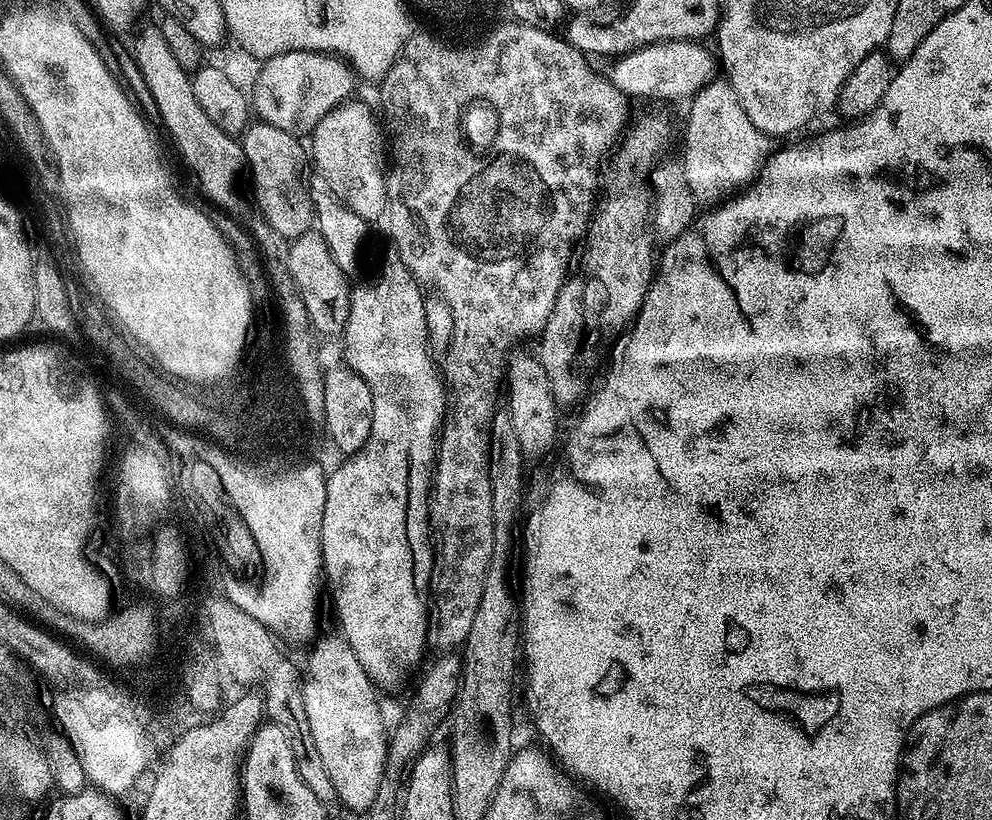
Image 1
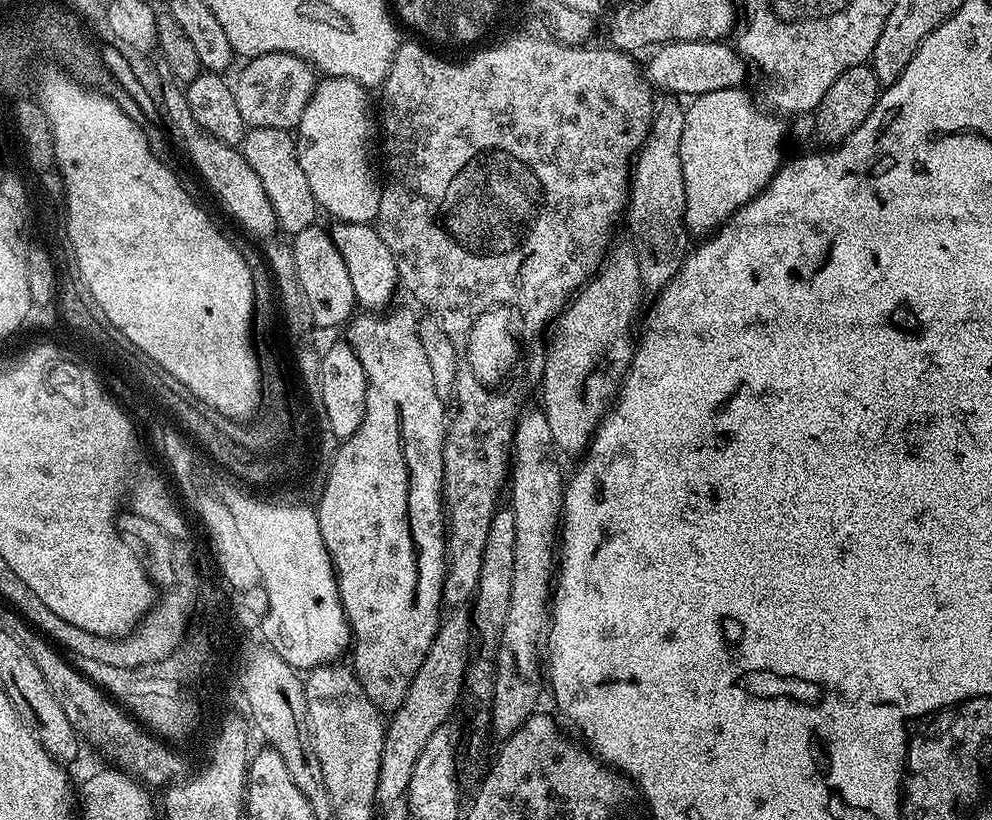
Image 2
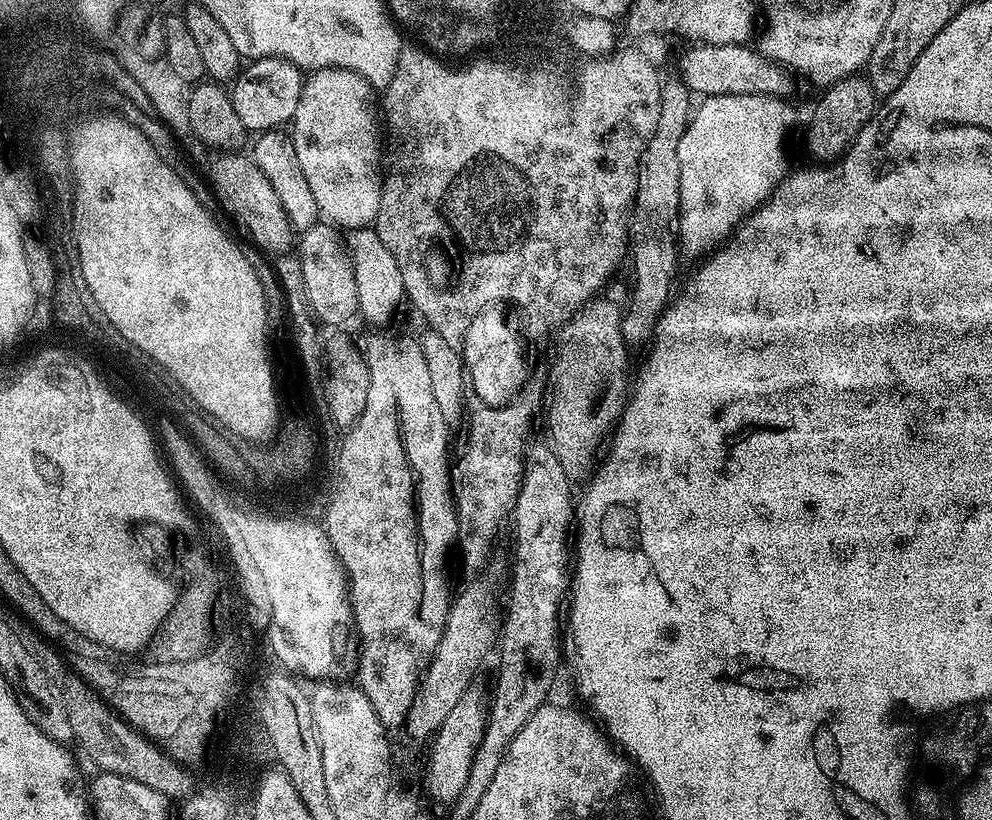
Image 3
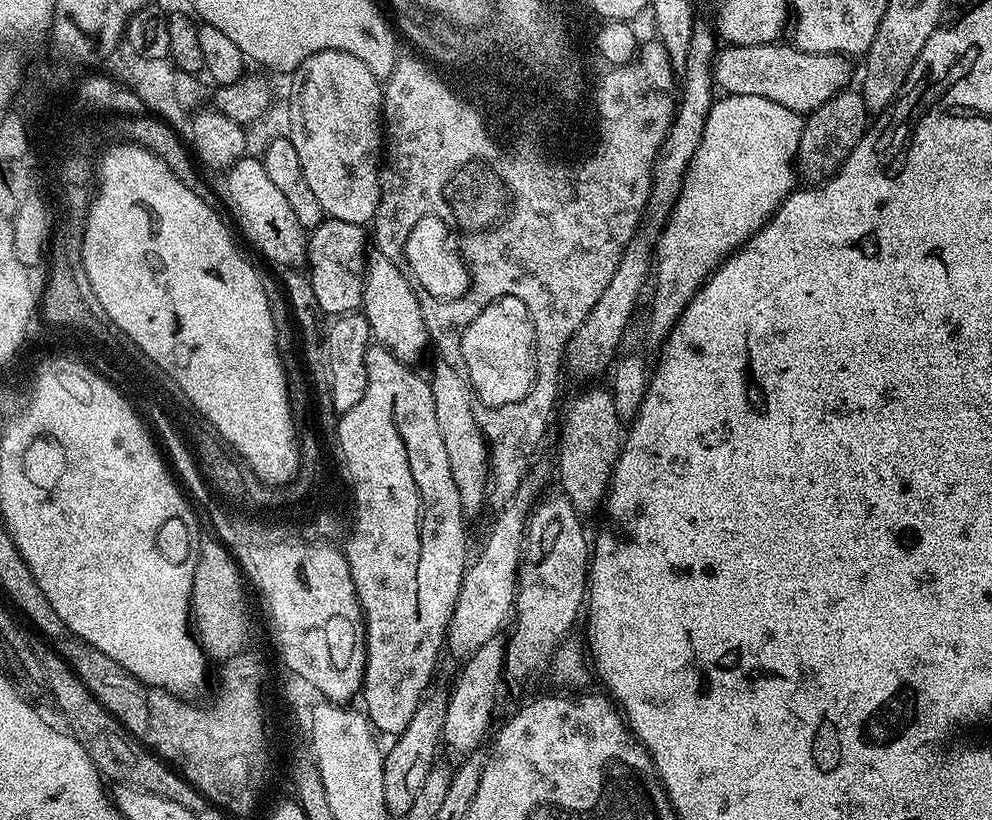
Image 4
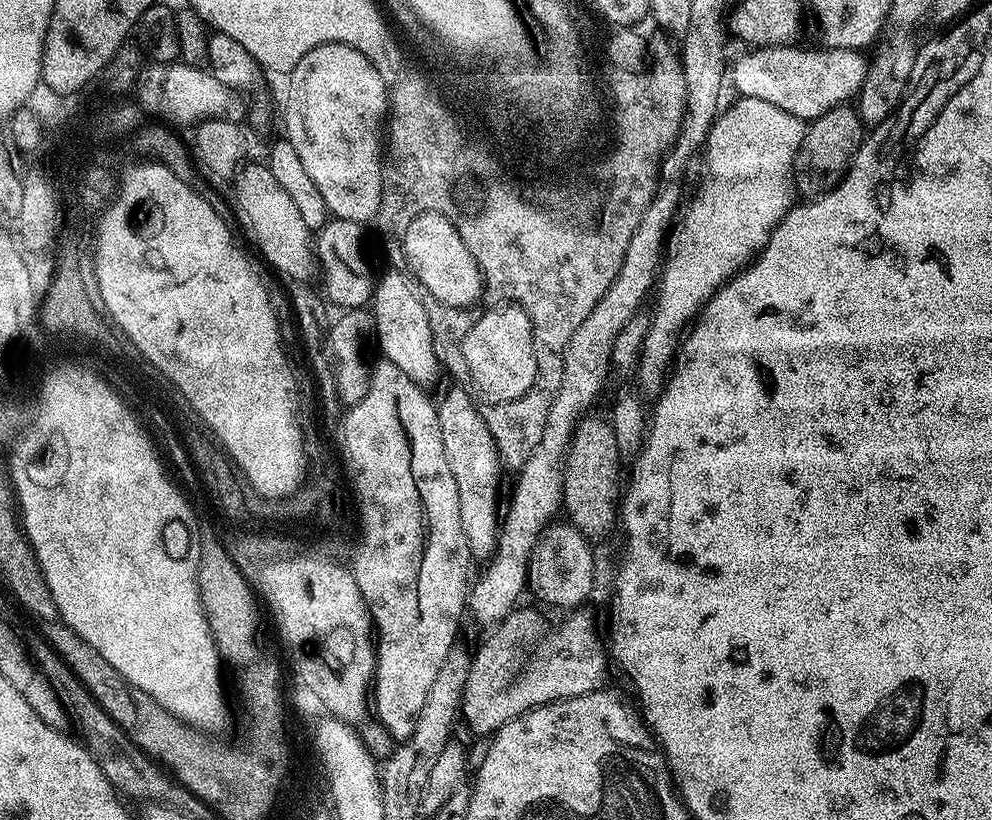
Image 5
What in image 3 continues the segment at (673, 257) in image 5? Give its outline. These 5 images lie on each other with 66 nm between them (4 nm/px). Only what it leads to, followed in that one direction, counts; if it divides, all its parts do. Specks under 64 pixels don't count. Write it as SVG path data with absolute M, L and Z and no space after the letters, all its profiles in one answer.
M730 94L705 96L699 102L700 109L691 113L688 128L676 147L676 164L680 168L678 248L683 255L685 252L688 256L703 257L717 246L723 245L745 219L761 204L766 204L779 188L780 181L789 171L784 139L796 120L796 112L788 105L787 99L778 96Z

